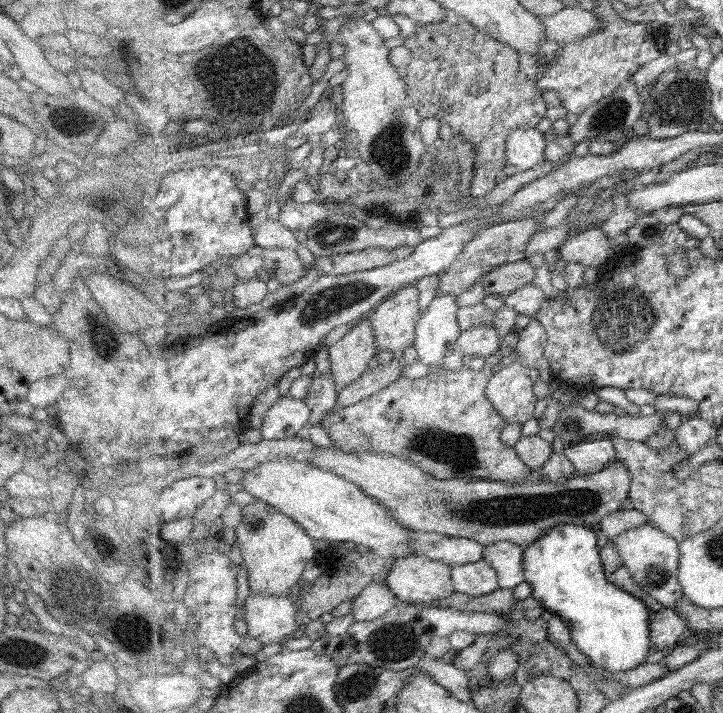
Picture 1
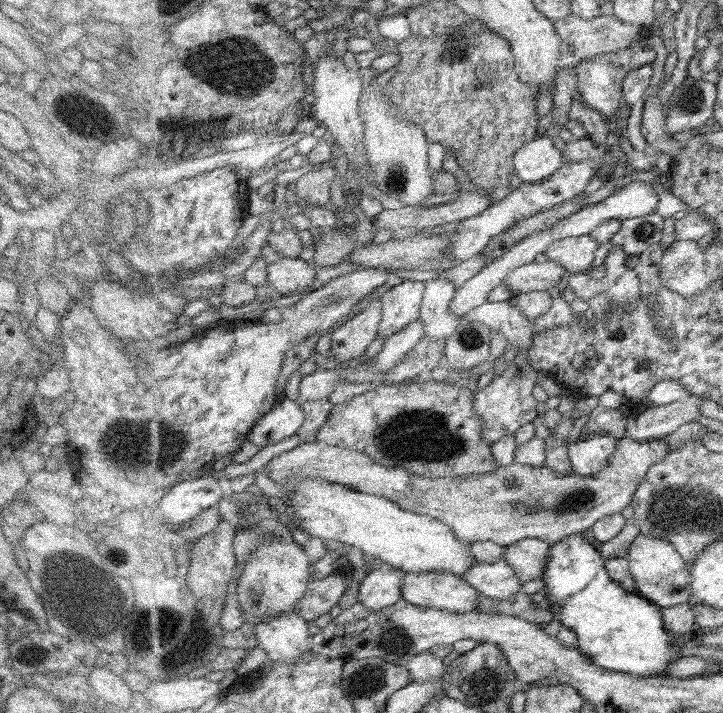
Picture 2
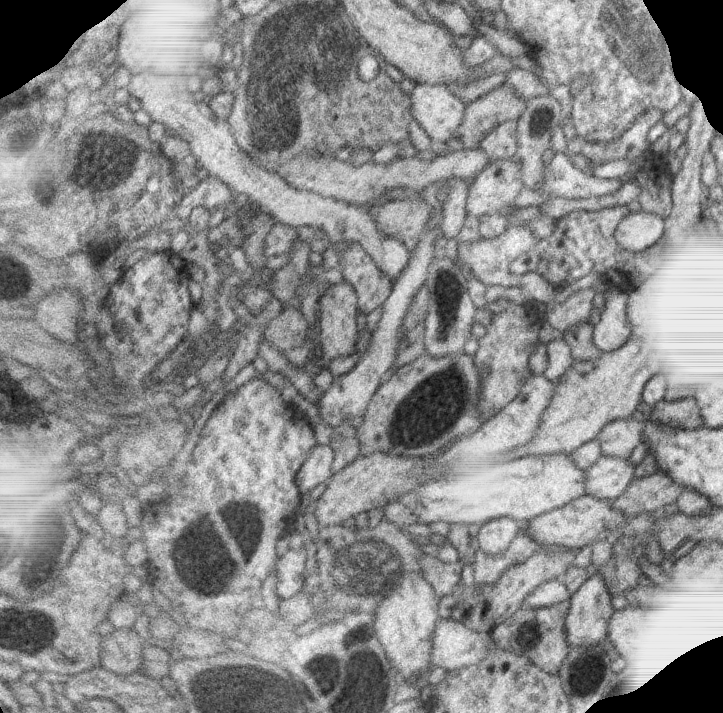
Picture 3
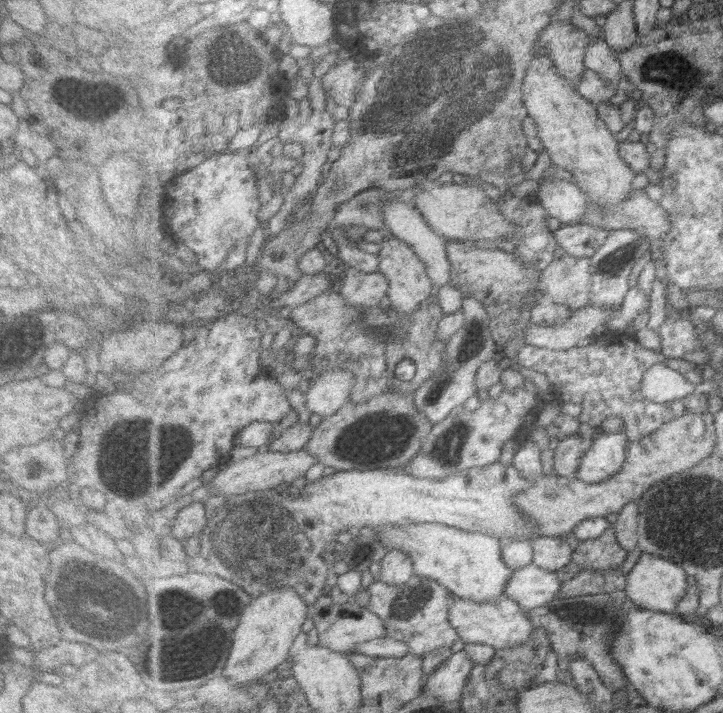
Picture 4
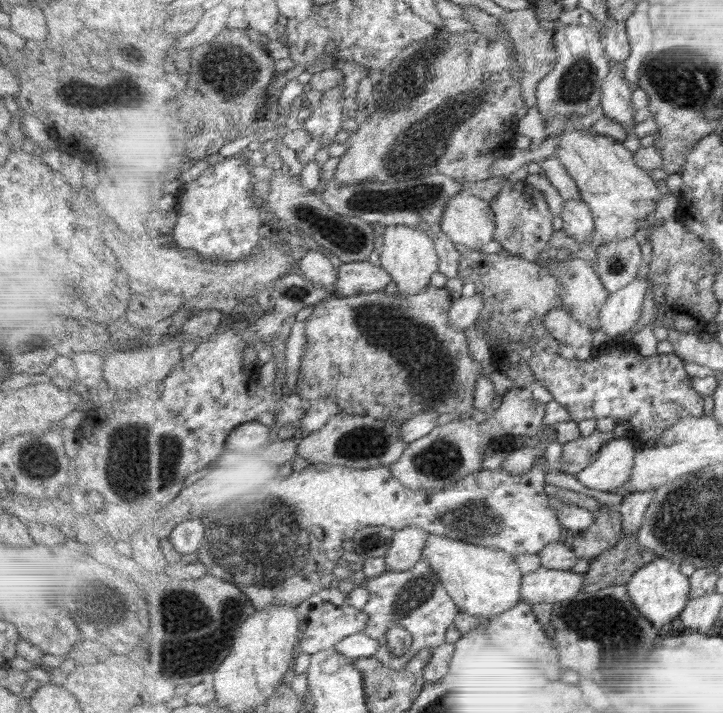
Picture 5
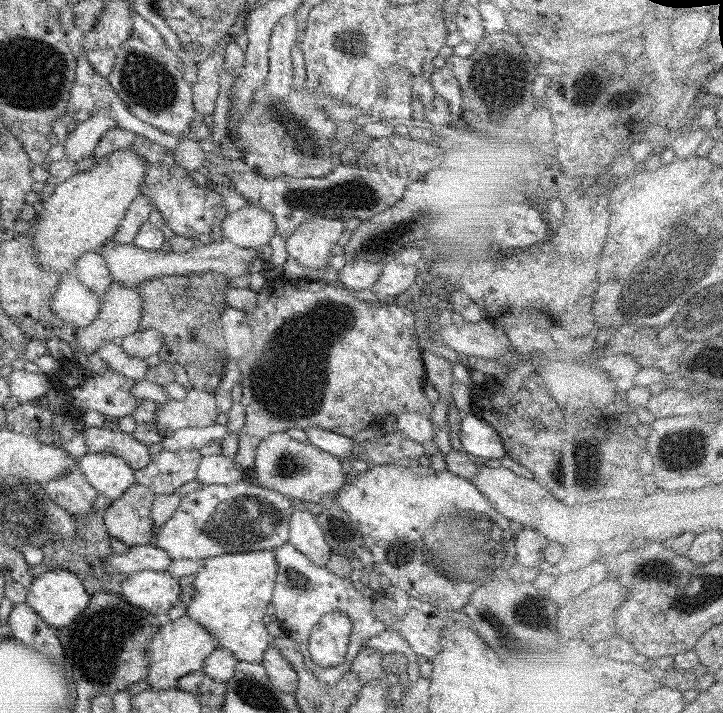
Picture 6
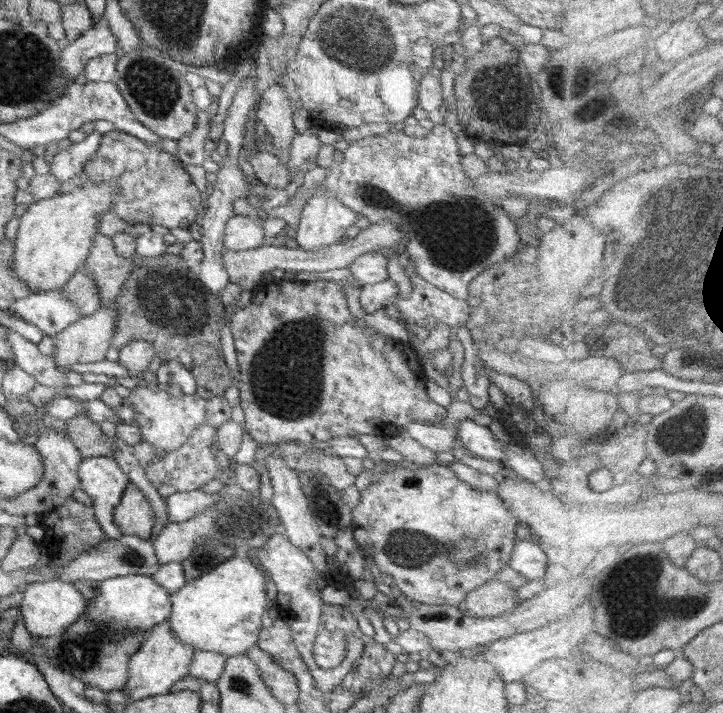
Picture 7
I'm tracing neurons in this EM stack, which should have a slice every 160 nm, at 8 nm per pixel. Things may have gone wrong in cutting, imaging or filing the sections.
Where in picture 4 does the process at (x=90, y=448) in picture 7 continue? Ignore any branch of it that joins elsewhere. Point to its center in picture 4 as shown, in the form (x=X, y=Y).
(x=567, y=459)

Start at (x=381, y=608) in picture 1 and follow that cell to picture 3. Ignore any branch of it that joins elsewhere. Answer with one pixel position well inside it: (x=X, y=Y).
(x=496, y=536)

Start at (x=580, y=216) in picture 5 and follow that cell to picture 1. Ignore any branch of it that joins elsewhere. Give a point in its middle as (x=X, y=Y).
(x=527, y=148)

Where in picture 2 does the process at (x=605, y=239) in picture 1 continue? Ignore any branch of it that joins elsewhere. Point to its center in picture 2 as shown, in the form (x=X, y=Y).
(x=577, y=254)

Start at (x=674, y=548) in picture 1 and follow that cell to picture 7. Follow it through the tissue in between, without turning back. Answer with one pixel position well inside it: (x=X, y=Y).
(x=46, y=607)

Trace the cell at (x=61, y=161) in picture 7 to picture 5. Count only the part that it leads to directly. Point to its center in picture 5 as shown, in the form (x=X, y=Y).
(x=617, y=104)

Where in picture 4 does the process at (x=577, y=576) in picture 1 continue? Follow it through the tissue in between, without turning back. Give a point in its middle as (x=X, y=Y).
(x=678, y=666)

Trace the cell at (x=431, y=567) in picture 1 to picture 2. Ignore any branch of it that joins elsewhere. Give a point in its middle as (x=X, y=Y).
(x=448, y=592)

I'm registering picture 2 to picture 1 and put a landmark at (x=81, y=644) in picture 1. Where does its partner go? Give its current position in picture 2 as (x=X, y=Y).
(x=81, y=644)

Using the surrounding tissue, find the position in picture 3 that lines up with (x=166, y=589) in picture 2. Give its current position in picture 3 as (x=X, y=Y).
(x=307, y=655)

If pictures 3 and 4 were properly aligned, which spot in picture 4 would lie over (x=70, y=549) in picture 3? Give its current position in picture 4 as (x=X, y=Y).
(x=13, y=380)

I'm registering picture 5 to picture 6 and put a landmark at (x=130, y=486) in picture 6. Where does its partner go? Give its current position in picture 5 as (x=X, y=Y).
(x=592, y=486)

